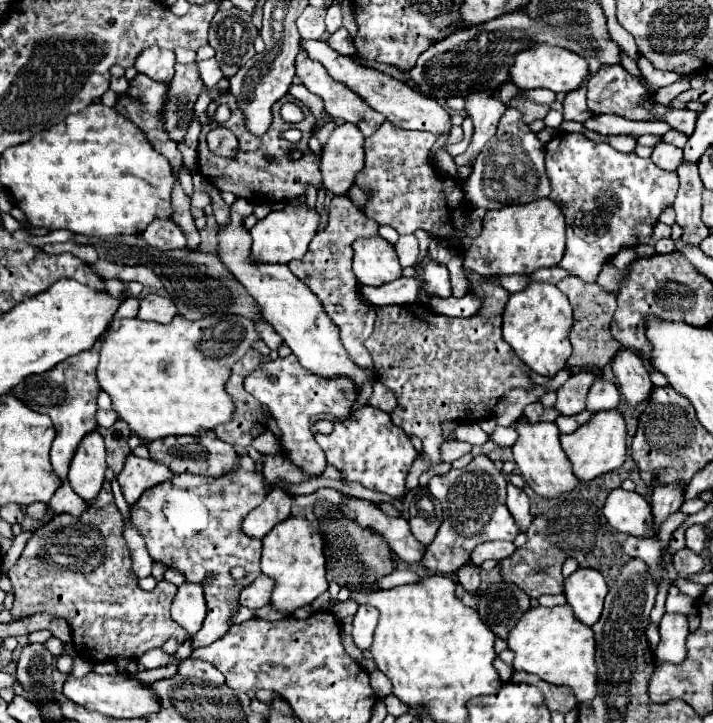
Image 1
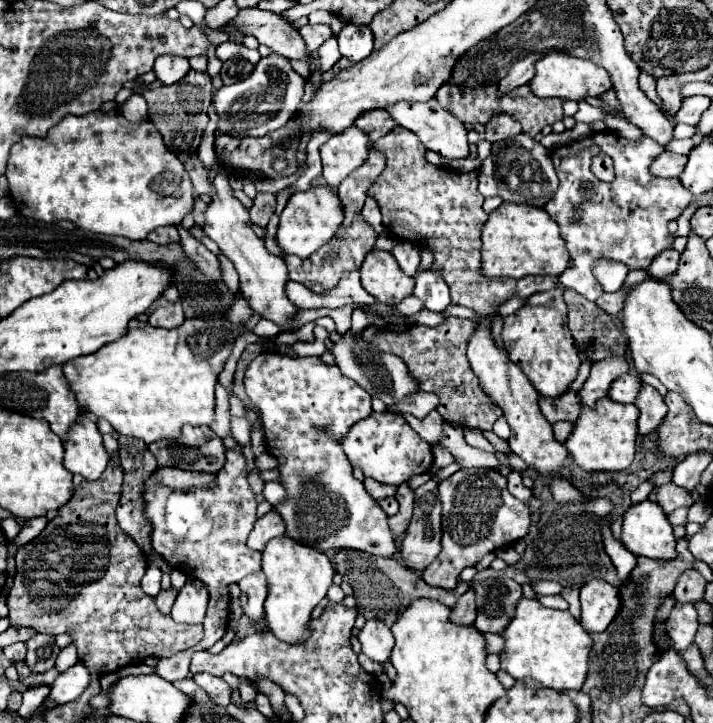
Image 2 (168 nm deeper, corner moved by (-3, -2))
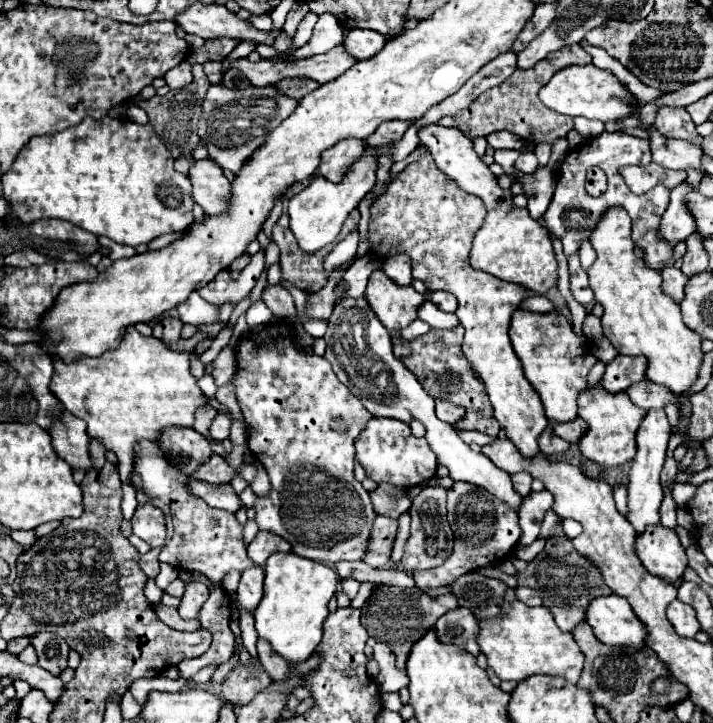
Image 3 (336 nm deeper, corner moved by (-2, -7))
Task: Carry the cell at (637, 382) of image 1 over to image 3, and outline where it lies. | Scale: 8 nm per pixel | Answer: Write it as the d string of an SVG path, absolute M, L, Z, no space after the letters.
M652 409L644 417L638 433L636 433L636 445L638 453L632 461L630 473L628 473L628 521L638 533L644 533L646 527L660 523L660 503L662 503L662 485L660 485L660 471L664 465L666 449L668 449L668 437L670 437L670 425L666 419L666 413L662 409Z

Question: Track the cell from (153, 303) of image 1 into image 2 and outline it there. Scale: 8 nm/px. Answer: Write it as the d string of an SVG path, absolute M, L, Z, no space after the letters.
M181 304L161 306L149 316L149 324L151 326L161 326L161 328L177 328L177 326L183 324L183 320L185 320L185 316L183 316Z

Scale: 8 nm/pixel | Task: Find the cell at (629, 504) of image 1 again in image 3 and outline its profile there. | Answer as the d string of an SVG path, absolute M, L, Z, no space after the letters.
M652 525L636 539L636 553L654 577L666 583L682 583L684 571L688 567L688 557L680 545L676 533L664 525Z

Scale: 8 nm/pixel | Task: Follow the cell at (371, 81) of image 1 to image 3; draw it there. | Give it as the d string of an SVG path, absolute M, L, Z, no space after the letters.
M436 123L420 131L420 143L432 153L434 163L442 173L452 177L452 181L462 191L468 191L484 202L486 219L474 237L470 265L478 271L486 271L502 281L522 285L524 289L540 295L544 295L552 285L556 285L558 263L548 231L530 217L528 209L520 209L514 205L511 190L504 190L498 185L496 175L472 149L472 141L462 131Z

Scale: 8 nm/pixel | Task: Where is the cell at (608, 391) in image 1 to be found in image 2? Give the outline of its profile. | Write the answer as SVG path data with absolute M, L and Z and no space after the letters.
M625 374L625 378L617 378L611 388L609 388L609 398L615 400L615 402L621 402L621 404L627 404L627 402L633 402L637 392L639 392L639 386L641 386L641 378L639 376L631 376L631 374Z

